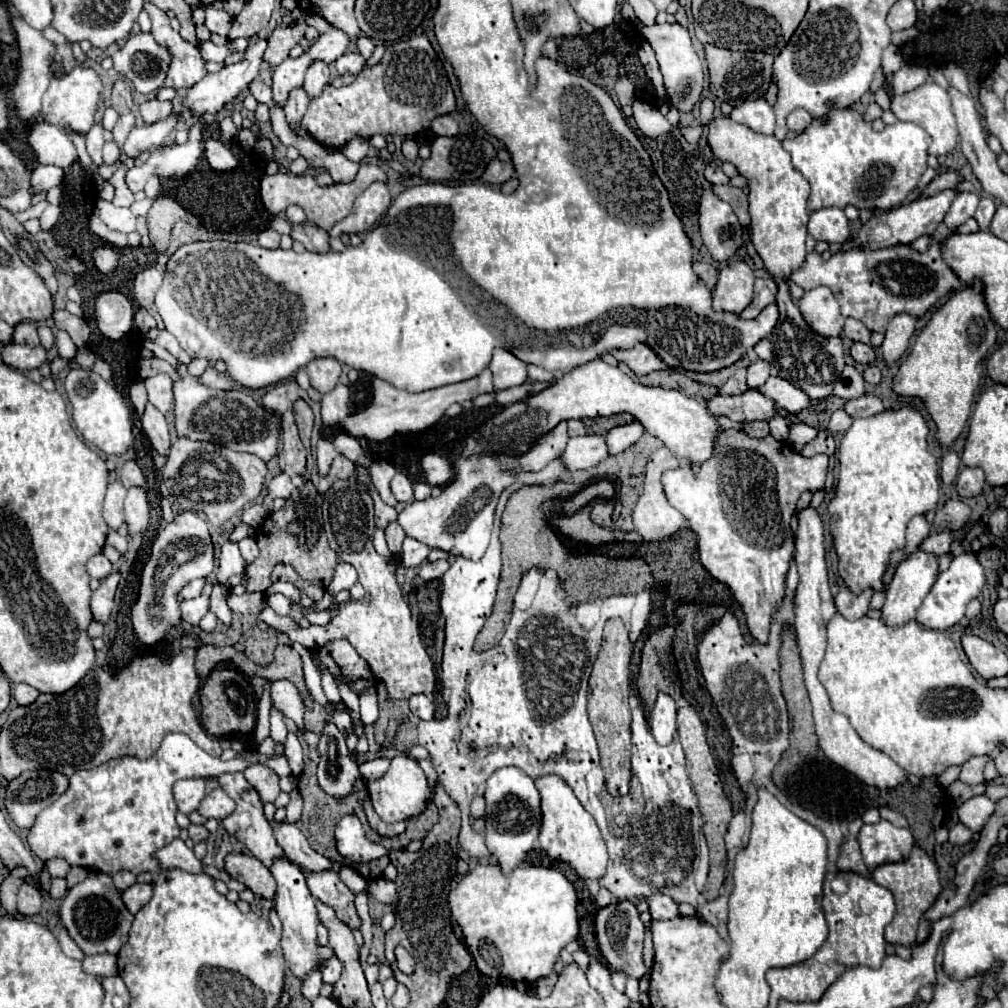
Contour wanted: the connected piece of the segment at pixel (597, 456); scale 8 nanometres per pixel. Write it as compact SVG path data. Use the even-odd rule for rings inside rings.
M581 436L569 438L569 444L561 454L561 462L567 470L587 470L597 466L607 456L609 454L603 436Z

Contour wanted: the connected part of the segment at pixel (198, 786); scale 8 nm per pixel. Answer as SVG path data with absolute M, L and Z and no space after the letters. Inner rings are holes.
M189 778L189 780L177 780L173 784L173 796L179 812L189 814L197 810L201 798L205 798L205 782L201 778Z

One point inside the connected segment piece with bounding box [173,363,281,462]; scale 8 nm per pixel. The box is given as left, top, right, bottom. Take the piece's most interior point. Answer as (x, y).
(232, 419)

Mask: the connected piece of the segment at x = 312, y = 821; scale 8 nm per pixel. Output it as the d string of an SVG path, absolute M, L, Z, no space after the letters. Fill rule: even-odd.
M303 742L303 748L305 748L305 770L299 774L299 786L297 786L297 788L299 788L301 796L303 796L305 806L303 806L303 816L301 816L301 820L297 822L297 828L307 836L307 842L309 842L309 844L313 846L313 850L317 850L321 856L331 858L331 860L345 862L345 860L341 858L341 854L337 854L333 830L335 830L335 824L341 820L341 816L355 814L355 816L363 818L363 806L361 806L361 802L363 802L363 798L365 798L365 786L363 786L363 782L359 782L359 784L357 784L359 790L353 792L351 796L343 798L341 802L335 800L333 796L325 794L325 792L319 788L319 784L317 784L317 764L315 764L313 760L309 760L309 756L307 756L307 754L309 754L309 748L305 746L305 742Z

